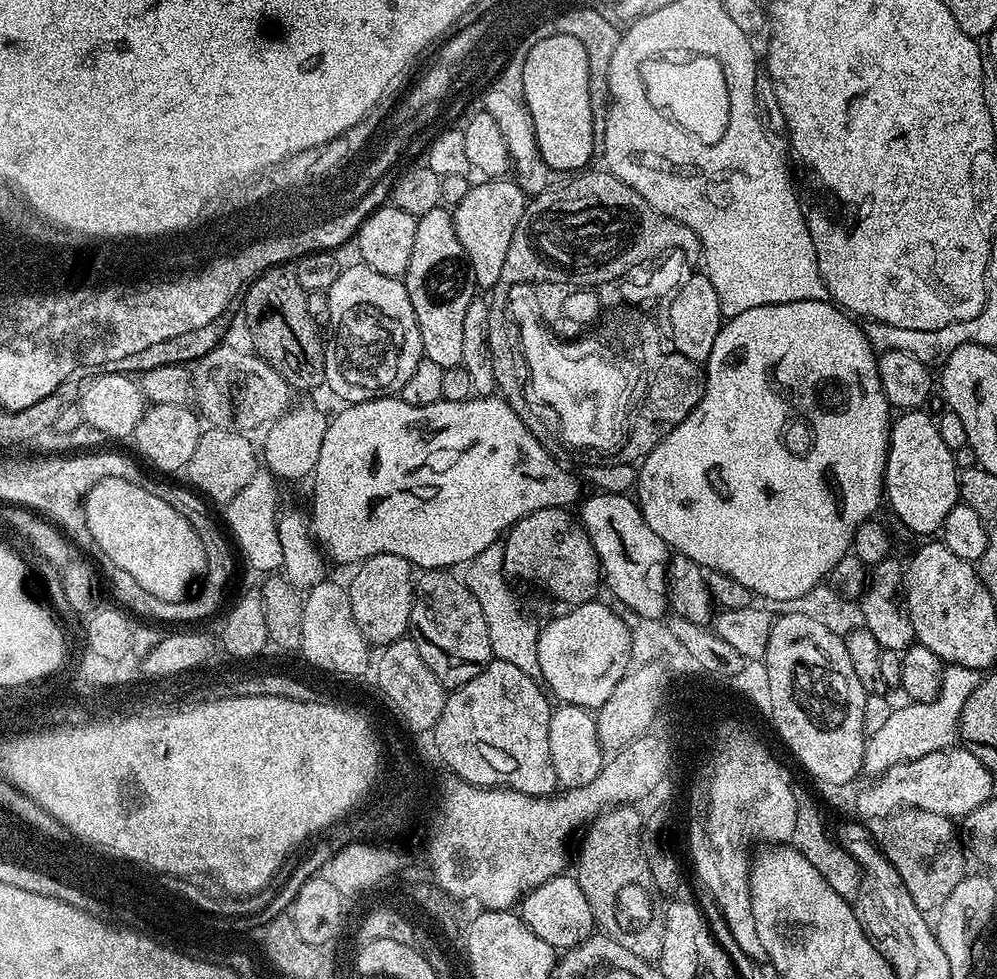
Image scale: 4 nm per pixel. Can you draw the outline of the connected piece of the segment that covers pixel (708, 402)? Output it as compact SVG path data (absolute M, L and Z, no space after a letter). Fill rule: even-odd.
M828 300L754 306L754 310L742 310L742 314L727 317L721 323L718 338L714 338L714 350L710 350L706 361L705 388L701 400L639 465L634 492L650 530L654 530L654 534L658 534L658 538L662 538L673 553L689 556L708 572L721 572L734 578L734 582L742 582L742 586L757 597L795 602L825 583L834 566L838 566L843 556L849 555L852 533L858 530L860 524L877 515L876 511L880 504L882 508L885 499L884 471L894 409L882 390L877 359L863 327L849 313ZM832 528L848 529L840 533Z

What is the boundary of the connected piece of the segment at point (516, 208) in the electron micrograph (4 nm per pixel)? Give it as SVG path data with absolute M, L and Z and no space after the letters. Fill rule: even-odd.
M484 178L480 182L473 183L466 198L455 204L452 221L454 230L458 230L458 240L470 258L477 285L481 289L492 290L501 277L502 265L506 263L510 238L514 238L514 230L518 230L518 222L526 207L526 194L512 178Z

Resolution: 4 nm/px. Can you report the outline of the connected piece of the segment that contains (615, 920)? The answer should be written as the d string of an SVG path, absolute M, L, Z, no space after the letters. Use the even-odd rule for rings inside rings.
M618 804L615 808L606 808L583 829L584 841L580 844L580 853L574 856L574 875L578 886L582 886L582 894L586 894L586 902L590 905L593 921L603 935L608 935L620 946L635 954L638 958L654 962L662 952L664 923L654 910L654 902L658 899L656 883L650 874L648 856L644 853L642 839L642 812L631 804Z

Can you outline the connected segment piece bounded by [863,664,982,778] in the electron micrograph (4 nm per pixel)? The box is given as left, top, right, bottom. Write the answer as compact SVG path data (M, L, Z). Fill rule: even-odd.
M950 664L945 667L942 674L942 686L938 690L938 698L921 704L904 702L901 708L900 705L893 707L890 719L879 730L874 730L865 739L863 771L869 772L869 777L875 778L881 776L886 770L890 770L890 766L898 766L902 762L910 762L914 758L926 758L926 754L934 754L943 748L953 747L960 735L959 716L962 714L962 708L966 705L966 700L970 698L970 694L979 686L981 679L981 673L977 669Z

